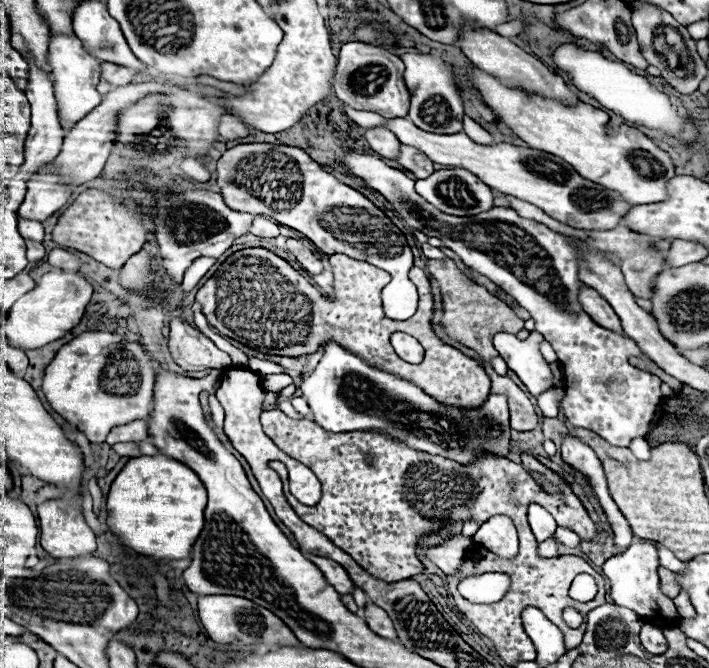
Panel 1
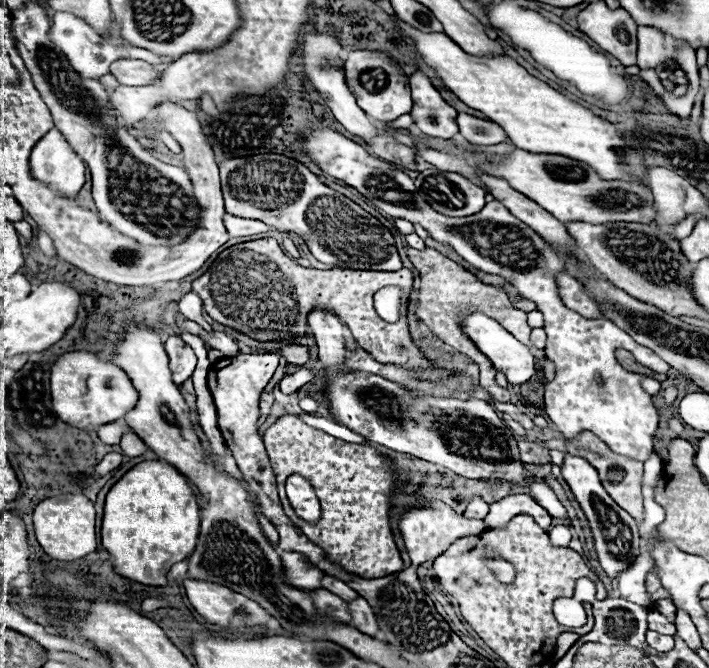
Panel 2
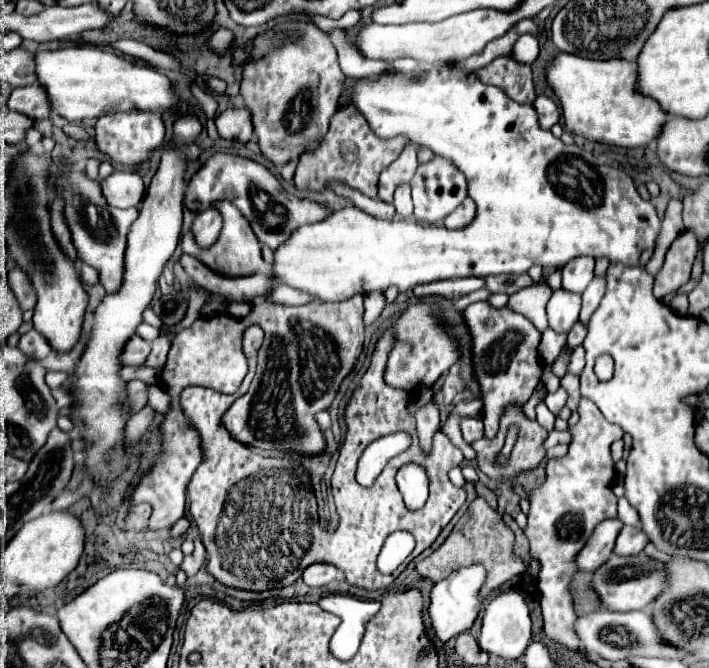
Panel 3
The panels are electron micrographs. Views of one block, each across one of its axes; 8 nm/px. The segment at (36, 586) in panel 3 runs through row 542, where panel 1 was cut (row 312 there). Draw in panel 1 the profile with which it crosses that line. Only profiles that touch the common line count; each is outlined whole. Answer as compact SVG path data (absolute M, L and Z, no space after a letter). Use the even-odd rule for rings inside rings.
M62 270L48 272L40 278L34 290L30 290L28 294L24 294L14 302L4 322L2 334L10 346L22 350L42 348L68 334L80 322L90 298L92 298L92 286L80 274L62 272Z

